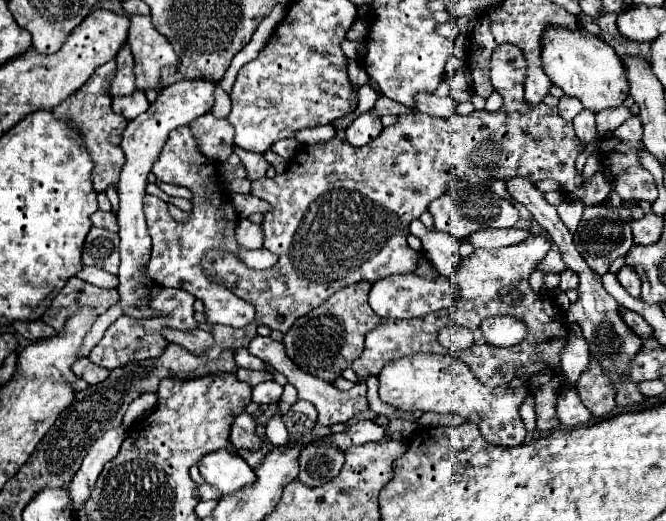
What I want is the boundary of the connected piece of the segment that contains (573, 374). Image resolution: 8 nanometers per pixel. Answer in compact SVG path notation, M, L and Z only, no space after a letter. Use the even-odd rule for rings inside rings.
M574 324L570 328L568 344L560 352L560 360L562 360L562 370L564 370L570 386L576 386L578 378L582 376L582 372L586 372L588 362L590 362L588 344L584 344L584 336L580 336L580 326L578 324Z

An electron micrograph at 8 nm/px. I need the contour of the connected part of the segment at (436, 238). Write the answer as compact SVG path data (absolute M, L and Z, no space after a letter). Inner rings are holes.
M414 220L410 224L410 234L418 236L422 240L422 248L430 264L446 278L452 280L452 274L456 274L456 266L460 262L460 242L448 234L440 232L430 232L424 228L420 220Z

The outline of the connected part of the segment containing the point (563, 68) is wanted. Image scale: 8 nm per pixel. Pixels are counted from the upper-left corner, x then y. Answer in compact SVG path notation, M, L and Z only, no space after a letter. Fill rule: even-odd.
M548 26L544 32L544 48L542 48L542 64L548 78L564 90L566 96L574 96L582 102L582 106L594 114L606 108L622 106L628 98L628 80L624 74L624 64L606 42L578 28L576 32L568 32L564 28Z

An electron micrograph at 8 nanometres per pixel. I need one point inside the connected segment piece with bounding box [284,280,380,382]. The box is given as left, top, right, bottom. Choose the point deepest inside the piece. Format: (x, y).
(325, 341)

